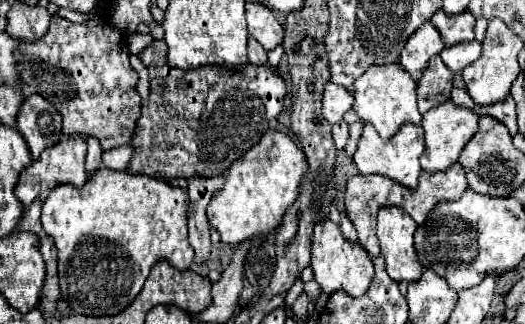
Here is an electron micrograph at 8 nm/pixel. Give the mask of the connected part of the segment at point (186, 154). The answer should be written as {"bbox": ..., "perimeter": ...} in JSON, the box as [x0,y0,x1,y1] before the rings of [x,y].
{"bbox":[127,41,287,179],"perimeter":[[[153,41],[149,47],[145,47],[141,53],[139,53],[139,59],[143,61],[143,65],[149,69],[149,101],[141,101],[141,117],[137,119],[137,127],[135,127],[135,133],[133,133],[133,141],[131,141],[131,147],[135,147],[135,155],[131,157],[129,165],[127,165],[127,171],[131,175],[155,175],[155,177],[163,177],[163,179],[173,179],[173,177],[215,177],[215,175],[223,175],[231,163],[235,163],[243,153],[247,153],[259,139],[261,135],[269,129],[269,123],[271,119],[275,119],[281,111],[283,111],[283,97],[287,93],[287,87],[285,87],[285,81],[273,71],[269,69],[267,65],[245,65],[243,69],[239,71],[231,71],[227,67],[199,67],[199,69],[193,69],[193,71],[181,71],[181,69],[173,69],[167,65],[167,45],[165,41]]]}

